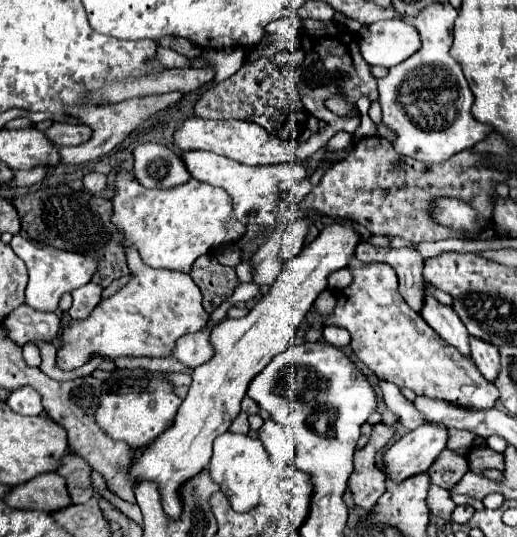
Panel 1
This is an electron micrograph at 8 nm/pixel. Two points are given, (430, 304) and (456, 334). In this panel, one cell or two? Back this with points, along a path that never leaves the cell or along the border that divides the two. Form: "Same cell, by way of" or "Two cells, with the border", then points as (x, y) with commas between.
Same cell, by way of (452, 335)

